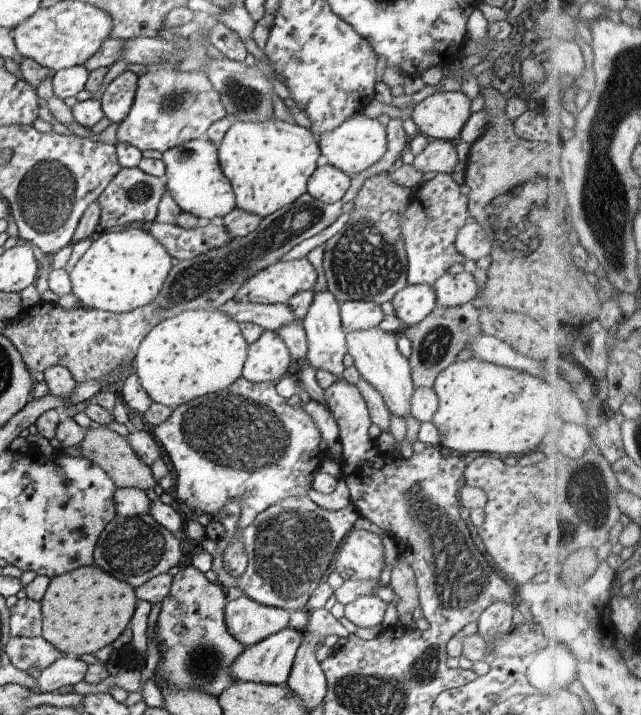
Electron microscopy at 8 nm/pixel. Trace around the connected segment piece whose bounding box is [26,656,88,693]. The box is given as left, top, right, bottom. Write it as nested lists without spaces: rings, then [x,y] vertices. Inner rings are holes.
[[[67,657],[56,660],[51,666],[42,669],[36,684],[26,688],[30,693],[50,693],[57,691],[62,686],[75,686],[85,680],[88,665],[78,657]]]

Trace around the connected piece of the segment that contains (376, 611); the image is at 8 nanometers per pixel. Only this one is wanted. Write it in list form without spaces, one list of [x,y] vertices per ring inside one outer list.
[[[367,595],[353,602],[345,608],[345,617],[360,628],[381,625],[387,609],[387,604],[379,597]]]

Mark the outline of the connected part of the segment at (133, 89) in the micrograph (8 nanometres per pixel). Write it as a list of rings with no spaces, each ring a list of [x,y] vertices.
[[[125,71],[104,88],[99,102],[110,123],[120,124],[130,113],[137,92],[137,78],[134,72]]]

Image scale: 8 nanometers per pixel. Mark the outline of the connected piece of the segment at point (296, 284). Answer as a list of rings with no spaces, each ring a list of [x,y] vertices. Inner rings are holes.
[[[307,257],[281,260],[242,284],[233,300],[260,305],[287,304],[297,293],[313,290],[317,275],[316,268]]]

